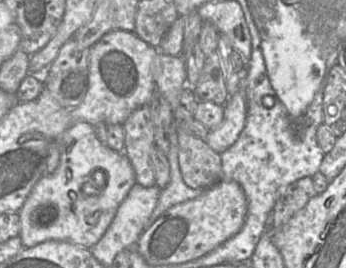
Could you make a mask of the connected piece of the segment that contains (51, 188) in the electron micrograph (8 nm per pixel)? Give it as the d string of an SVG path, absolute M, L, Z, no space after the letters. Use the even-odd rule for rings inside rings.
M75 121L59 139L60 161L51 175L43 175L32 188L23 206L18 211L20 234L24 247L34 247L47 240L63 240L91 249L104 235L115 217L119 205L136 184L135 171L124 152L115 151L99 141L94 126L86 121ZM102 169L106 174L103 190L96 195L87 196L82 192L82 185L91 181L91 174Z

